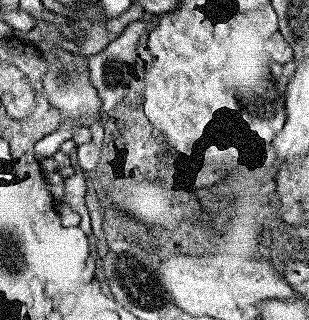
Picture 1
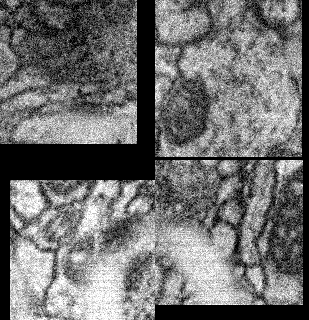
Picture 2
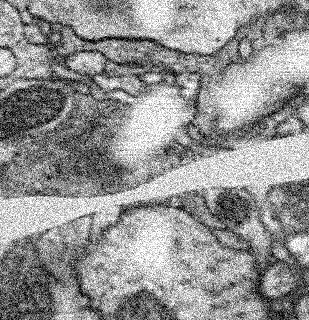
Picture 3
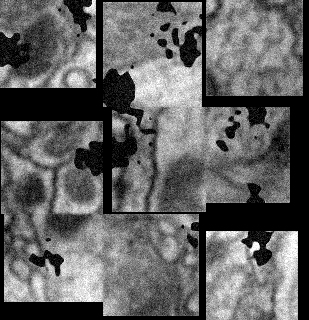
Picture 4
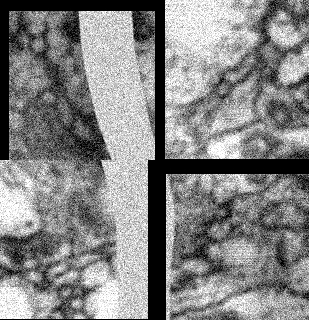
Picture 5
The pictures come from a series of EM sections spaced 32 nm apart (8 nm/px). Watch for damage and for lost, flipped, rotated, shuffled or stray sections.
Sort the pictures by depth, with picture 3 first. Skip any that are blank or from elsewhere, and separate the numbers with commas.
3, 1, 4, 5, 2

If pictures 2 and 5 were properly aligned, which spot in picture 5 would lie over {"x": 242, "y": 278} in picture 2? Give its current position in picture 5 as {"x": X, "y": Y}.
{"x": 72, "y": 309}

